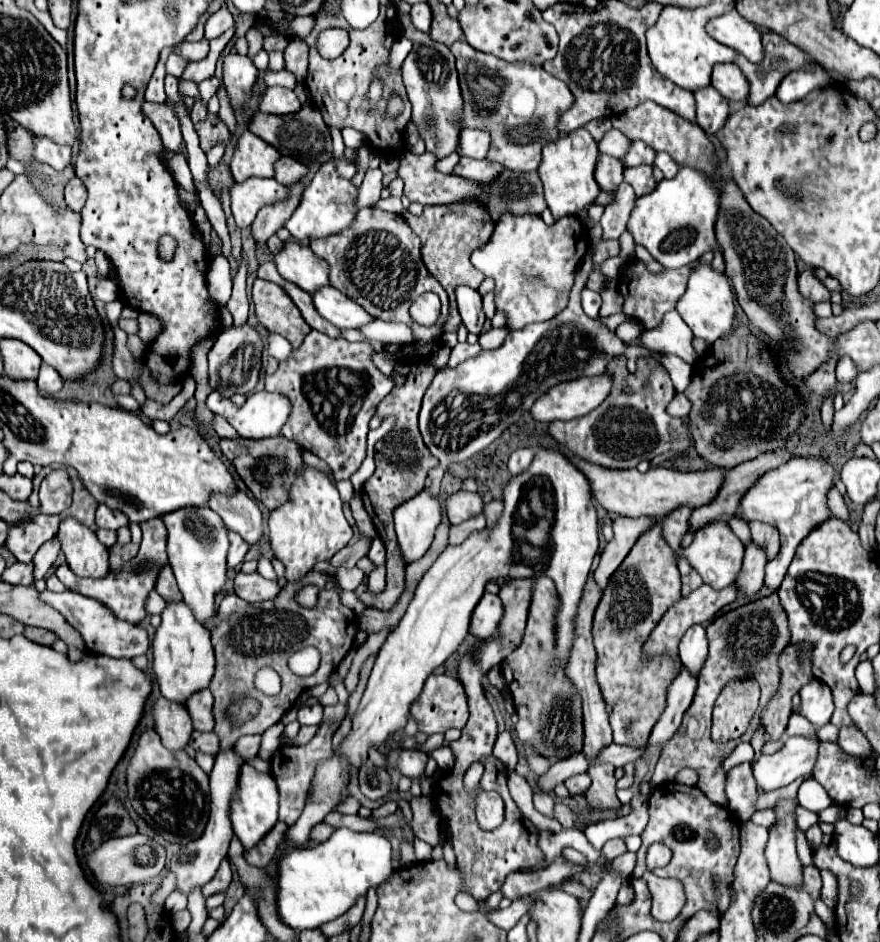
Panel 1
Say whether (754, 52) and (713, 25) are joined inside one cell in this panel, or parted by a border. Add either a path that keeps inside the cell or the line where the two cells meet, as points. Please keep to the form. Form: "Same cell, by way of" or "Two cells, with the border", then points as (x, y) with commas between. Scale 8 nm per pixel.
Same cell, by way of (739, 41)

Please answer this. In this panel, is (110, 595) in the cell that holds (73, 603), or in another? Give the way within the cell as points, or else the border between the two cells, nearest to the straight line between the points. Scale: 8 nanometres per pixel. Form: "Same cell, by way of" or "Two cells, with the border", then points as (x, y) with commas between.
Two cells, with the border (66, 590), (96, 599), (104, 603), (105, 607), (110, 609), (119, 619), (124, 619), (132, 624), (139, 624)

